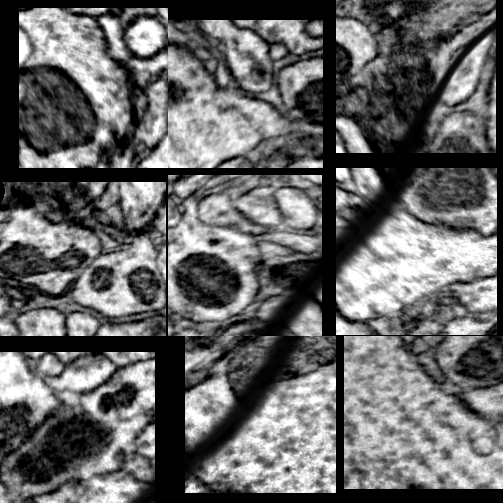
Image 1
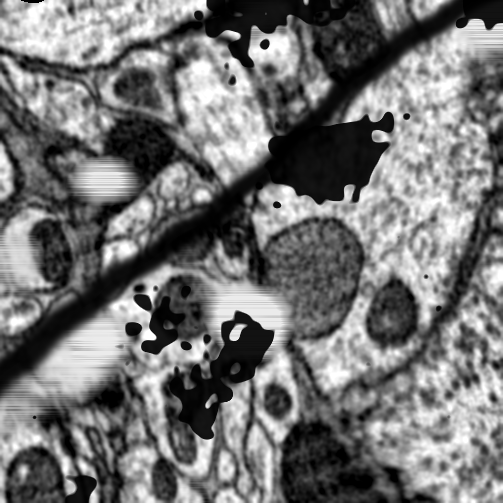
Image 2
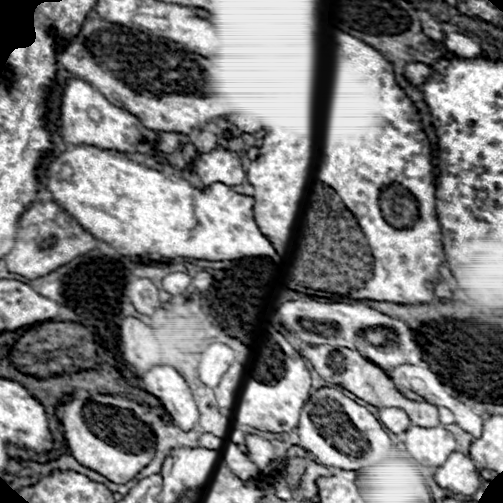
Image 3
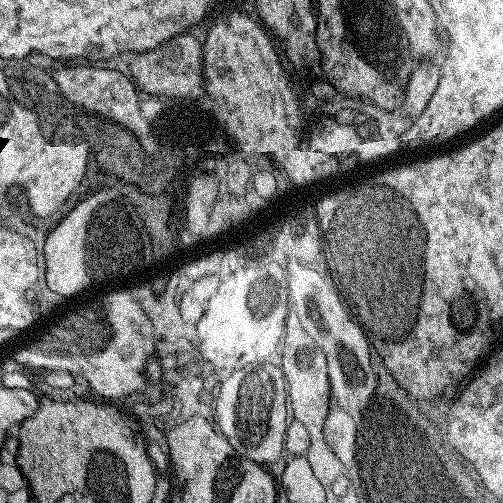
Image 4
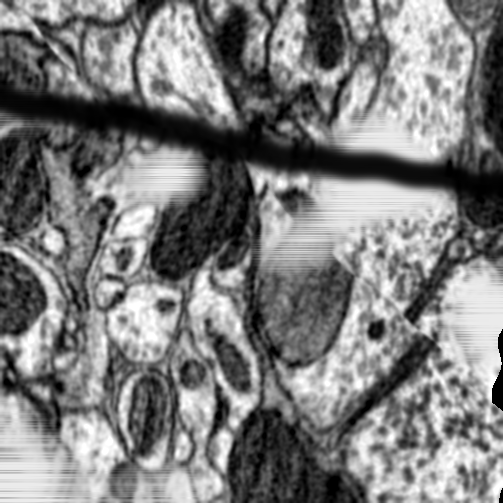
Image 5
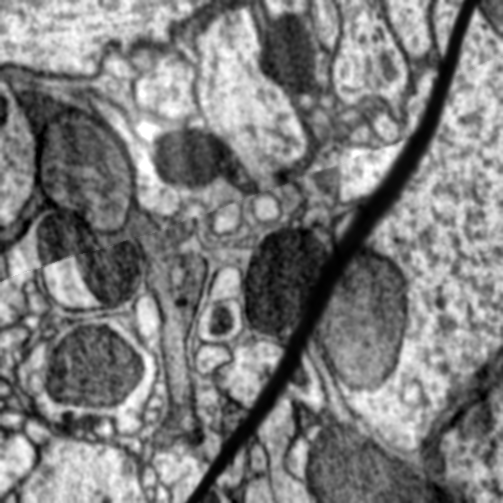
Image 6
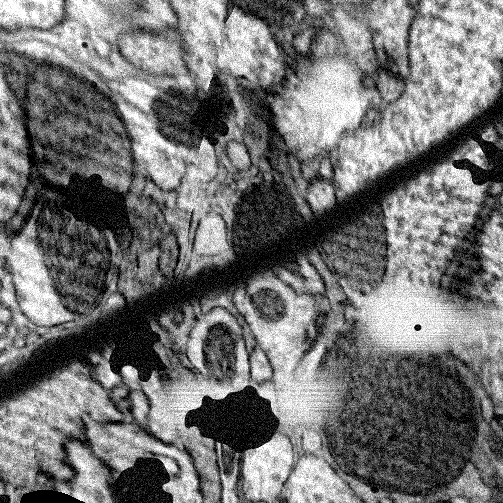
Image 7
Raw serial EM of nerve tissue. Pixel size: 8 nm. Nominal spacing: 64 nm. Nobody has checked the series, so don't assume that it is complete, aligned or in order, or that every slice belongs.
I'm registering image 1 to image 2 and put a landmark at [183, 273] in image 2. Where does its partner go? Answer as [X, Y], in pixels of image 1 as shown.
[239, 273]

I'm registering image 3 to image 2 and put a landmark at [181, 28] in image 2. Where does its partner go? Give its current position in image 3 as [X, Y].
[46, 167]

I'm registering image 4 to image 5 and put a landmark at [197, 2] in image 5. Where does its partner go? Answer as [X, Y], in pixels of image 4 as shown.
[252, 4]

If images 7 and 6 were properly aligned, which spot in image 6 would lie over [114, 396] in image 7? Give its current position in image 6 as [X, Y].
[149, 494]

